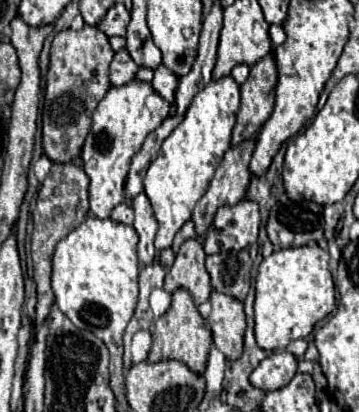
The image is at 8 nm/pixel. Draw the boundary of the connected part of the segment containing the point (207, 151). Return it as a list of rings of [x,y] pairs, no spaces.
[[[231,77],[211,81],[199,91],[185,113],[185,119],[163,141],[159,157],[149,165],[143,187],[151,201],[159,231],[155,237],[157,251],[171,247],[175,233],[191,219],[195,203],[207,191],[215,169],[219,167],[225,151],[231,147],[231,129],[235,125],[235,111],[239,109],[239,85]]]

